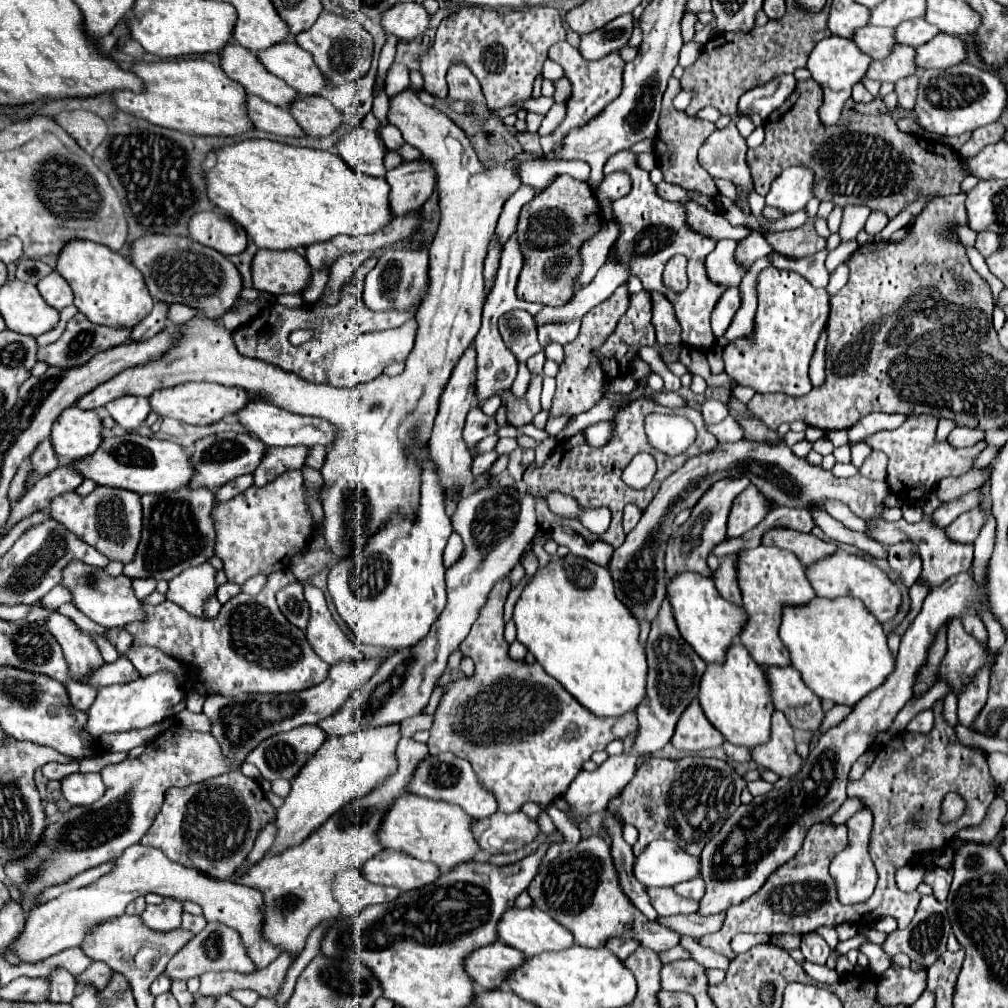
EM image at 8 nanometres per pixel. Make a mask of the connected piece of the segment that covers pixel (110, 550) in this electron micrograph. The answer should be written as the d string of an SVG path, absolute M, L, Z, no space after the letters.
M96 486L96 490L84 498L78 496L76 492L68 492L52 500L50 516L62 522L70 532L80 536L84 542L106 554L110 560L120 560L126 564L134 558L136 546L140 542L140 528L142 528L140 494L122 488L104 488L104 486Z

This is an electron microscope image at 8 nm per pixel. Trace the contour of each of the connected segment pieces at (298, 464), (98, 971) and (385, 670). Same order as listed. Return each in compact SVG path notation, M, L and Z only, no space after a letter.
M286 446L286 448L266 448L260 466L254 470L254 484L264 486L276 480L282 472L302 468L308 456L306 446Z
M92 962L92 966L82 972L84 982L90 980L92 984L98 984L98 988L106 988L106 982L110 982L112 976L114 976L114 970L110 970L110 966L102 962Z
M488 486L480 492L474 492L466 498L460 500L456 514L452 516L452 528L462 536L464 540L464 552L460 554L460 558L446 570L446 594L448 594L448 602L446 608L442 610L442 616L430 626L430 632L418 642L414 644L414 648L406 648L402 652L394 652L380 668L378 672L358 690L354 692L348 702L334 712L332 716L324 718L318 722L318 726L326 732L326 734L352 734L352 732L360 732L366 728L374 728L374 726L386 726L386 724L394 724L394 722L402 722L406 718L418 716L424 712L424 708L428 706L430 694L436 688L442 672L446 670L446 662L450 658L450 654L458 648L458 644L468 636L474 620L478 618L480 608L486 604L494 584L502 578L508 576L508 572L518 564L522 552L530 546L532 538L538 532L538 524L536 524L536 512L534 512L534 496L528 496L524 492L518 492L516 488L500 488L500 486Z

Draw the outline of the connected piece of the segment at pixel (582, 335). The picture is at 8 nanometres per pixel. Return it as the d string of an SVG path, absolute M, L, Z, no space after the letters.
M626 286L616 288L614 293L604 302L592 308L590 312L582 317L582 324L576 340L567 343L564 348L564 361L558 376L556 376L556 394L550 406L550 416L560 416L560 414L582 414L590 410L598 400L600 400L600 380L602 380L602 370L598 368L598 360L594 352L606 342L606 338L614 332L620 316L628 308L628 290Z

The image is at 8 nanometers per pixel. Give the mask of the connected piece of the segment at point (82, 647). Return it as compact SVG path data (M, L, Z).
M52 612L46 618L46 628L62 646L70 666L70 676L74 680L82 680L92 668L98 668L104 662L98 646L94 644L94 636L84 632L72 618L60 612Z

